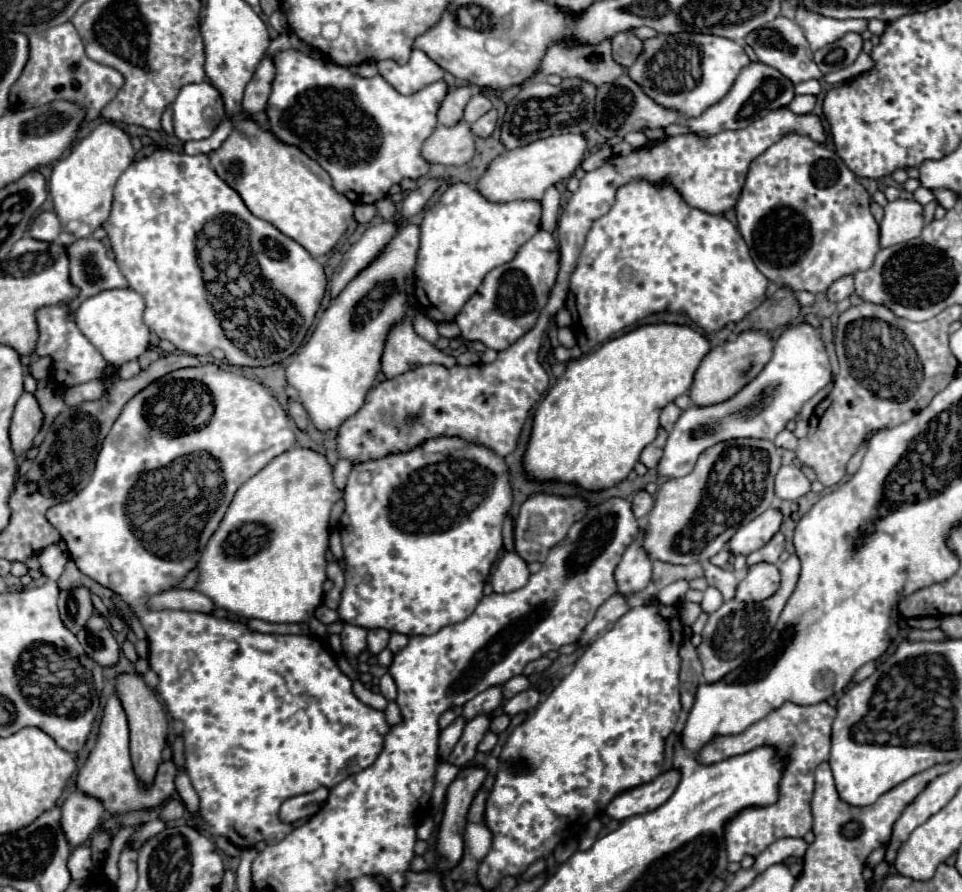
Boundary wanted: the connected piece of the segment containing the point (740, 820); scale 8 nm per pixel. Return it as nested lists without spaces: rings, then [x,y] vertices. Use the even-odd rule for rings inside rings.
[[[784,702],[784,706],[772,710],[772,714],[748,726],[742,734],[716,736],[706,746],[700,748],[696,760],[704,766],[722,762],[738,754],[746,754],[748,750],[760,746],[772,746],[776,756],[786,760],[778,786],[778,802],[770,806],[748,806],[738,814],[734,814],[734,818],[730,818],[724,824],[724,842],[730,862],[740,862],[746,854],[758,856],[772,842],[780,838],[802,838],[812,828],[810,800],[814,794],[814,770],[820,762],[828,760],[830,730],[834,718],[836,708],[828,706],[826,702],[818,702],[812,706],[798,706],[794,702]]]

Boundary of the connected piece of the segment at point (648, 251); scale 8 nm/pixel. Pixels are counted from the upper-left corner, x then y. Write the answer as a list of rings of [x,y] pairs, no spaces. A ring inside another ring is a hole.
[[[634,180],[634,182],[628,182],[626,186],[622,186],[618,190],[618,196],[616,196],[616,202],[612,206],[612,210],[608,214],[604,214],[602,218],[598,218],[588,236],[586,236],[586,242],[580,250],[580,258],[576,262],[576,268],[572,270],[570,274],[570,282],[568,282],[568,296],[566,296],[566,310],[572,314],[572,330],[574,334],[586,342],[586,346],[594,348],[602,342],[606,342],[608,338],[616,336],[620,330],[628,328],[628,326],[634,326],[638,324],[640,320],[652,316],[652,314],[660,314],[660,312],[682,312],[684,316],[688,316],[698,328],[702,328],[706,334],[716,334],[720,332],[728,322],[740,322],[748,312],[752,312],[754,308],[758,308],[764,300],[766,300],[766,288],[768,288],[768,278],[764,278],[764,274],[760,274],[760,270],[756,270],[756,264],[752,262],[752,256],[750,256],[750,250],[744,242],[744,238],[740,236],[740,232],[736,230],[736,226],[726,220],[726,216],[714,216],[714,214],[708,214],[708,212],[702,212],[702,210],[696,210],[696,208],[690,208],[682,196],[672,188],[656,188],[654,184],[646,182],[646,180]]]

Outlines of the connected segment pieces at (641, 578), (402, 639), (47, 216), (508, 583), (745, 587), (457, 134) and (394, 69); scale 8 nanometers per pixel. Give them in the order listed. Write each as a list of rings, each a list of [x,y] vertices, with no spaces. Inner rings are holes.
[[[638,536],[636,542],[632,542],[628,546],[620,564],[614,570],[618,594],[630,598],[632,594],[636,594],[648,586],[650,576],[652,576],[652,560],[648,558],[648,554],[644,554],[644,550],[640,546],[640,536]]]
[[[392,632],[392,634],[390,634],[388,648],[390,648],[390,652],[392,652],[392,654],[400,652],[400,650],[402,650],[406,644],[408,644],[408,636],[404,636],[404,634],[398,634],[398,632]]]
[[[42,212],[30,226],[30,238],[42,240],[42,242],[54,242],[62,232],[60,220],[54,212]]]
[[[506,552],[490,576],[494,592],[512,592],[528,582],[528,566],[516,552]]]
[[[754,564],[748,568],[746,578],[740,582],[736,598],[742,602],[762,602],[770,598],[780,586],[780,572],[774,564]]]
[[[458,122],[452,128],[436,126],[430,138],[422,146],[422,158],[430,164],[460,166],[474,156],[474,136],[466,122]]]
[[[414,50],[406,64],[398,64],[392,60],[376,62],[380,76],[390,82],[400,94],[414,94],[424,86],[442,80],[444,70],[432,62],[422,50]]]

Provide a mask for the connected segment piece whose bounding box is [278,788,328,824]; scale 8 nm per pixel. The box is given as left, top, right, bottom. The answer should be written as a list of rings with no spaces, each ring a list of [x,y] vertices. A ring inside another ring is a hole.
[[[318,788],[316,792],[294,796],[294,798],[286,800],[282,804],[278,818],[280,818],[280,822],[292,824],[298,818],[312,816],[312,814],[316,814],[322,808],[322,804],[326,802],[326,798],[328,798],[328,788]]]

